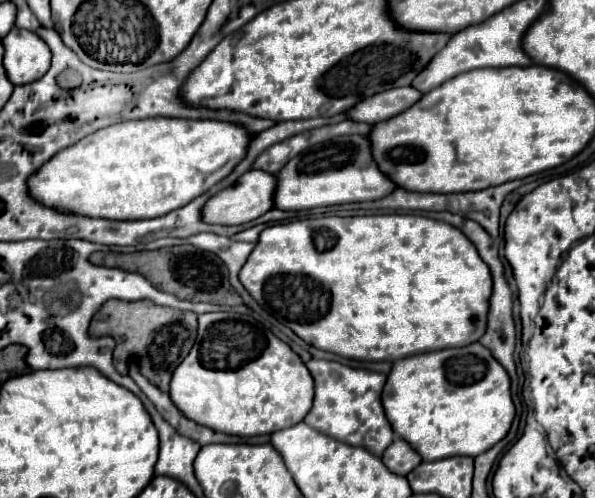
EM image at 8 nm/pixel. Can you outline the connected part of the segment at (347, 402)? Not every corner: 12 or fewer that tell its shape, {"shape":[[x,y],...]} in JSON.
{"shape":[[323,359],[305,365],[303,421],[375,455],[393,441],[379,401],[387,377]]}

